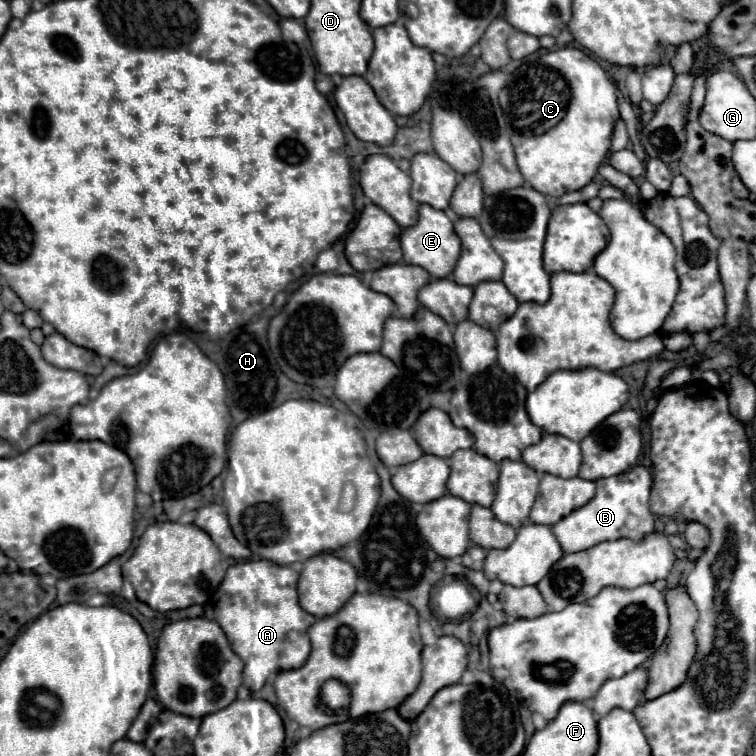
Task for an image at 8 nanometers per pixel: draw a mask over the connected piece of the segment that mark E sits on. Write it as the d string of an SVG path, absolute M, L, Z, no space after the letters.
M428 204L420 206L418 222L412 228L402 230L400 244L402 244L402 256L404 256L402 260L406 264L414 264L428 270L432 278L448 278L460 256L460 238L454 232L452 220L444 212L436 208L428 208Z

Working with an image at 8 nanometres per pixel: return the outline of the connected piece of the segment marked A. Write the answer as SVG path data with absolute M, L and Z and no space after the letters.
M244 560L232 564L220 588L212 596L212 620L224 628L232 650L244 662L244 686L258 692L268 676L280 670L296 670L310 656L308 628L316 618L304 612L296 596L298 572L292 568L274 566L268 560Z

